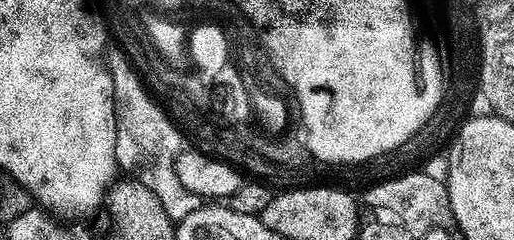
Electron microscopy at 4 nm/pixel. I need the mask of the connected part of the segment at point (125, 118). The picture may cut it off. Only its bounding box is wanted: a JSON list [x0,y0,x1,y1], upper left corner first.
[103,44,203,222]

